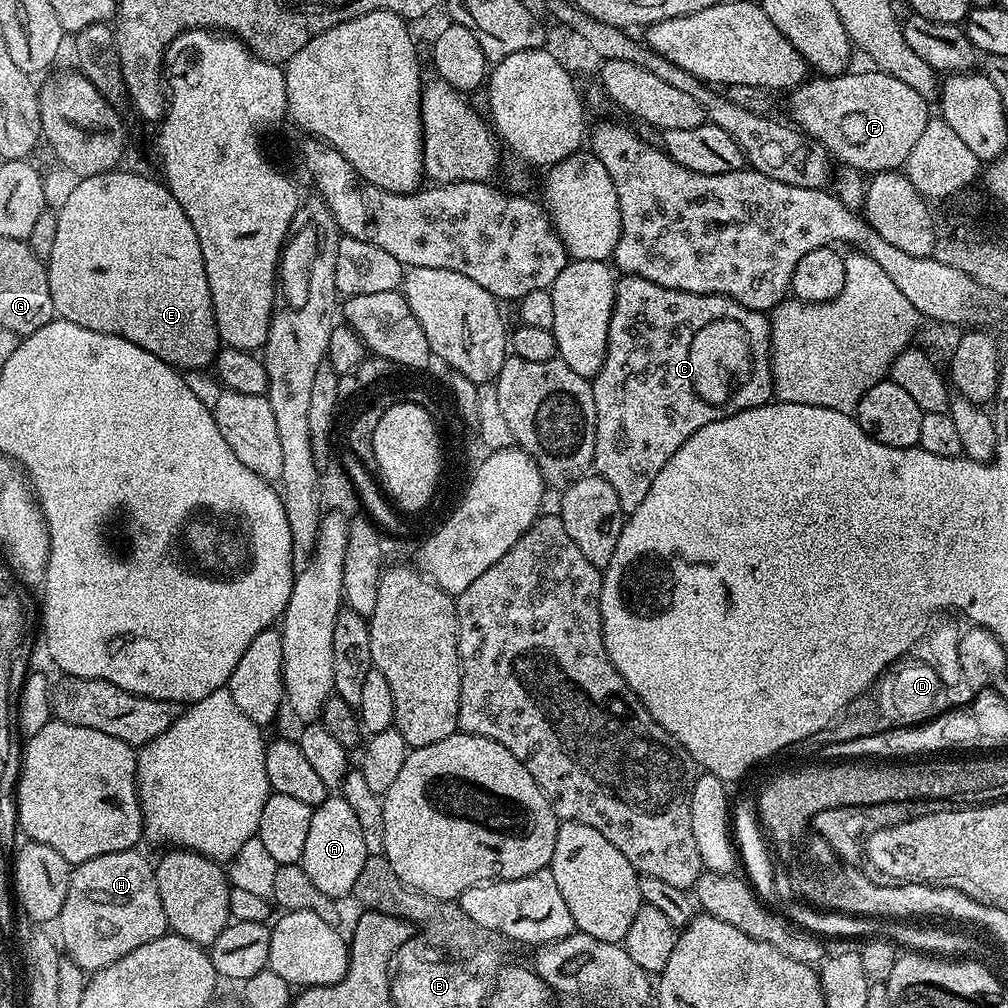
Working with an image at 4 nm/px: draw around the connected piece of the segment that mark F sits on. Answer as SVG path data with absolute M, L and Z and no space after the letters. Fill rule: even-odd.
M849 70L841 76L810 78L800 87L791 89L789 96L792 97L788 100L788 108L792 111L791 123L811 140L822 142L833 161L840 163L841 160L841 165L855 168L861 174L903 169L930 119L929 101L924 100L922 94L914 90L914 86L906 86L906 82L885 72L871 71Z

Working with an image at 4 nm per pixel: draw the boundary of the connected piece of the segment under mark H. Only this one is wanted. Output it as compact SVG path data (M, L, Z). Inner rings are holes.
M122 850L114 854L98 854L98 858L75 865L58 927L58 940L66 956L88 974L118 962L118 958L126 958L130 950L138 950L138 946L146 946L146 942L154 942L154 938L165 935L169 931L168 919L166 910L162 910L162 898L158 894L156 874L150 860L148 864L140 850Z

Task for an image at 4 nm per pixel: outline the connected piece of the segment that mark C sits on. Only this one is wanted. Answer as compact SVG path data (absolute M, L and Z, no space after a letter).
M621 275L616 282L614 310L610 314L610 330L608 345L602 366L596 376L591 377L592 393L594 394L594 418L596 419L596 441L594 442L594 458L592 468L595 475L606 478L610 486L618 494L618 502L625 514L630 514L642 506L642 498L650 494L650 486L654 478L658 478L658 470L670 462L670 458L694 434L694 430L702 430L702 426L710 426L710 422L718 422L730 414L738 414L742 410L757 408L773 399L772 387L772 326L769 317L758 310L750 310L737 300L728 296L714 294L690 294L686 290L670 290L666 286L658 286L641 276Z

